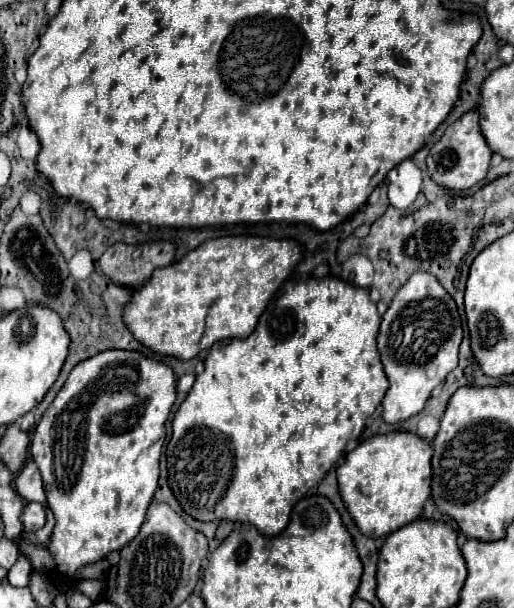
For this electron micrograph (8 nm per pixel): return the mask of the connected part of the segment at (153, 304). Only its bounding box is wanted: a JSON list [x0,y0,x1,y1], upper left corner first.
[123,237,301,359]

